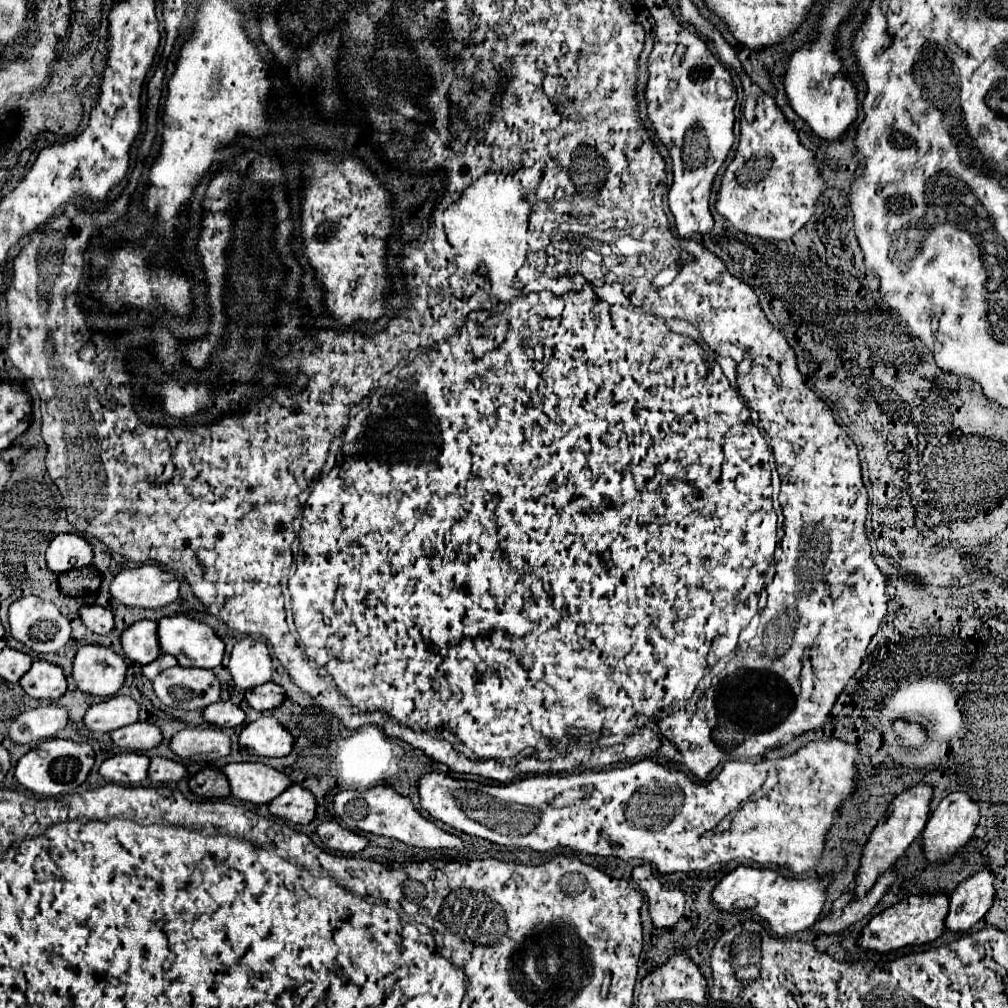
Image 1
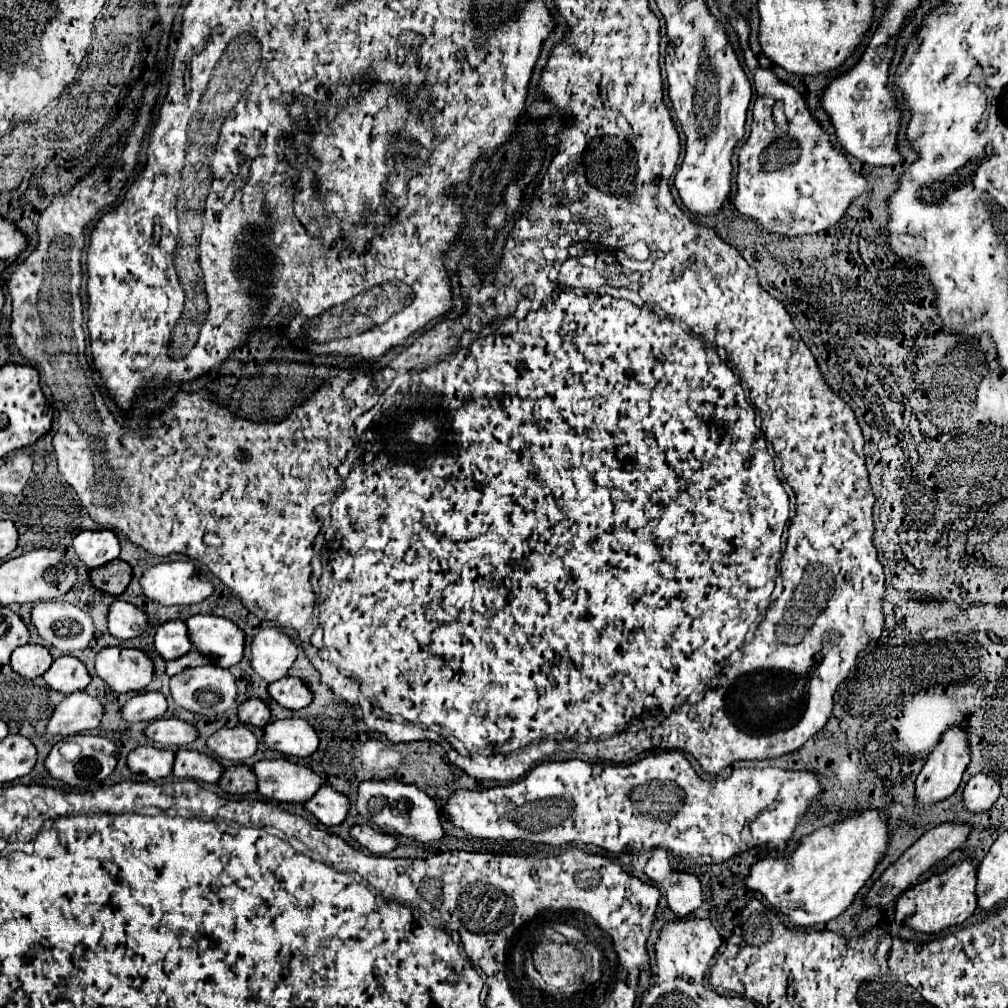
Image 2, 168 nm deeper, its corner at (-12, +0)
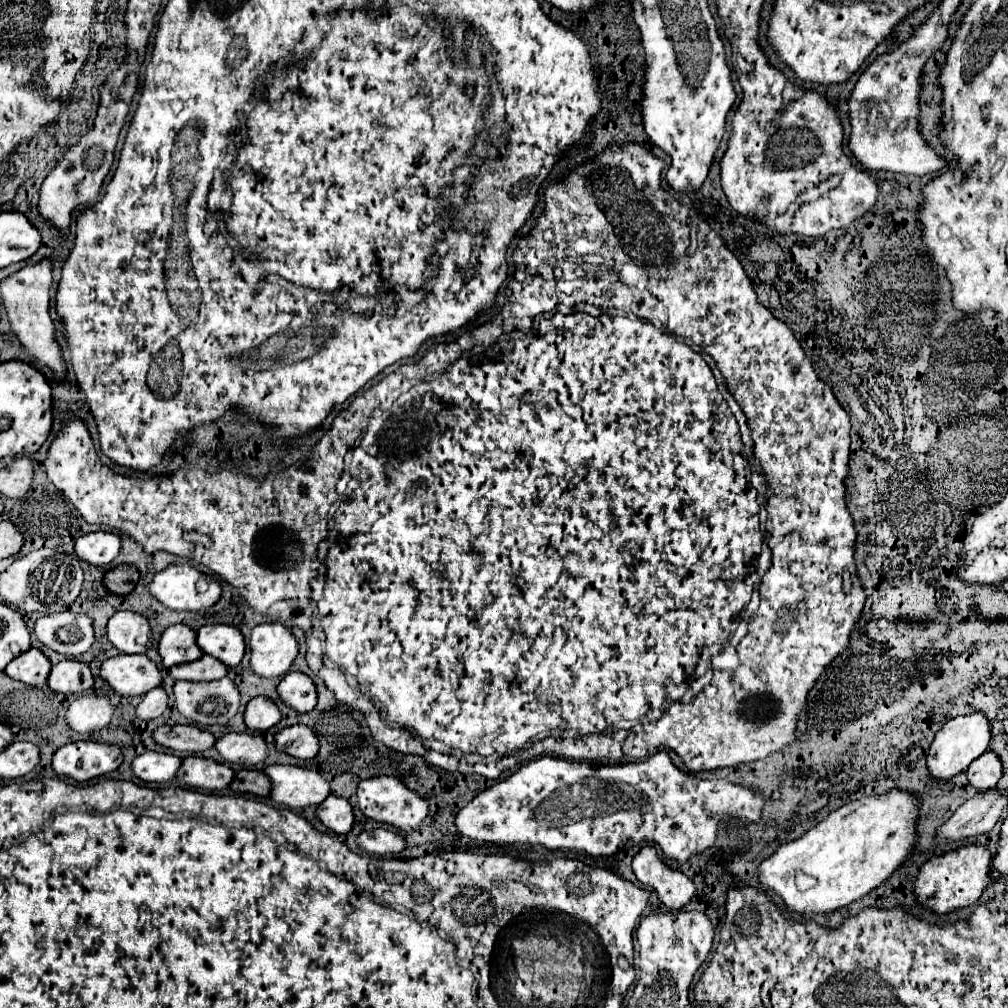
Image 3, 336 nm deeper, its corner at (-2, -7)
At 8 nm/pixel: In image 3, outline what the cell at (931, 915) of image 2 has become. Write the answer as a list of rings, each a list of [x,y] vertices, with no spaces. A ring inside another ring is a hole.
[[[966,844],[950,850],[942,856],[928,860],[916,880],[916,898],[920,904],[928,906],[938,914],[946,914],[958,908],[974,904],[986,886],[992,884],[992,858],[994,854],[984,844]]]

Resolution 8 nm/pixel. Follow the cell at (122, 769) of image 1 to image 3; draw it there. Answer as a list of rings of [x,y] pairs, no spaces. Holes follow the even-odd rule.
[[[144,752],[132,762],[134,774],[144,782],[168,782],[176,776],[182,758],[170,752]]]

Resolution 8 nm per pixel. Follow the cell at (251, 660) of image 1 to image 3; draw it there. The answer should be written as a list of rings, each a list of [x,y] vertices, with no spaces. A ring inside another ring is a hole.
[[[264,622],[252,630],[252,670],[258,676],[284,676],[300,652],[298,640],[282,622]]]

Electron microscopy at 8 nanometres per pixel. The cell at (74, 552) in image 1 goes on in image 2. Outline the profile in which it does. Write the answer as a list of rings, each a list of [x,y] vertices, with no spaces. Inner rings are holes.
[[[102,529],[102,531],[82,531],[82,533],[78,533],[74,537],[72,547],[74,547],[74,553],[78,555],[78,559],[88,569],[106,565],[106,563],[114,561],[120,555],[118,537],[110,529]]]

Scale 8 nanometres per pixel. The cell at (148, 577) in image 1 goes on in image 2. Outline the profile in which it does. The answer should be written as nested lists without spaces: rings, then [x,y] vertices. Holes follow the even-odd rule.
[[[174,561],[150,567],[140,577],[140,589],[146,599],[162,605],[192,605],[212,595],[210,581],[200,577],[194,563]]]

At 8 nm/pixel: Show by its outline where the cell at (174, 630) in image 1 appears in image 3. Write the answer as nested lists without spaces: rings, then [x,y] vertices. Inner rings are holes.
[[[206,624],[198,630],[198,644],[200,648],[224,662],[226,666],[234,668],[244,658],[244,636],[236,626],[226,624]]]

